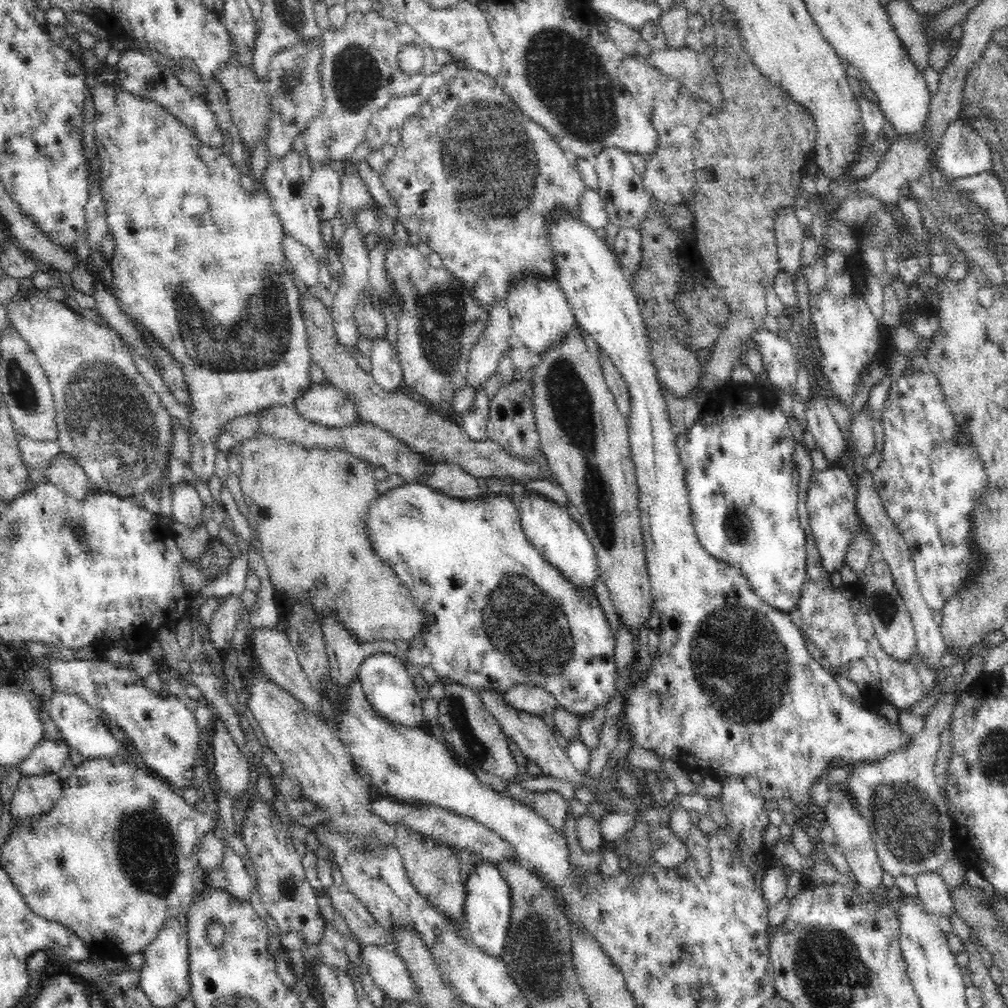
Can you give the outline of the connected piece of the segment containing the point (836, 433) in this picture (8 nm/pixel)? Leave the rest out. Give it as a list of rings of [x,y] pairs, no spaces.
[[[821,396],[810,398],[806,409],[808,430],[816,439],[815,448],[820,448],[830,467],[838,466],[844,448],[845,437],[835,422],[827,402]]]

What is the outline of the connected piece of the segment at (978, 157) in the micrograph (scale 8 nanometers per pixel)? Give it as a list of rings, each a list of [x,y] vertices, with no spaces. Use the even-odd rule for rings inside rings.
[[[962,118],[951,122],[940,138],[939,162],[946,175],[970,178],[993,170],[992,150],[980,133]]]

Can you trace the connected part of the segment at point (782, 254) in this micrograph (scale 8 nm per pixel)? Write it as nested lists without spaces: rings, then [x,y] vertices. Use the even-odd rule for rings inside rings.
[[[791,208],[778,210],[778,218],[775,221],[775,235],[777,253],[779,254],[779,268],[786,274],[796,274],[796,270],[800,266],[804,231],[794,210]]]

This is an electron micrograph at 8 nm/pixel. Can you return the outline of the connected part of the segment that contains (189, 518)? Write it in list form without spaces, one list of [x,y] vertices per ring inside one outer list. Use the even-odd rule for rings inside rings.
[[[180,482],[172,487],[172,509],[174,520],[188,530],[198,530],[204,526],[205,505],[192,484]]]

